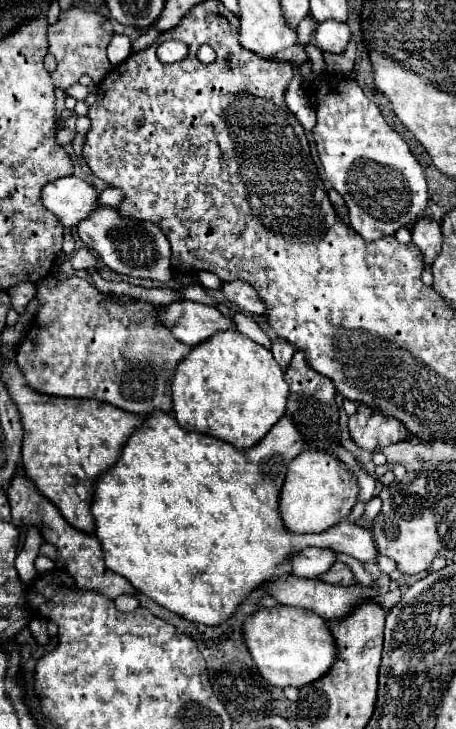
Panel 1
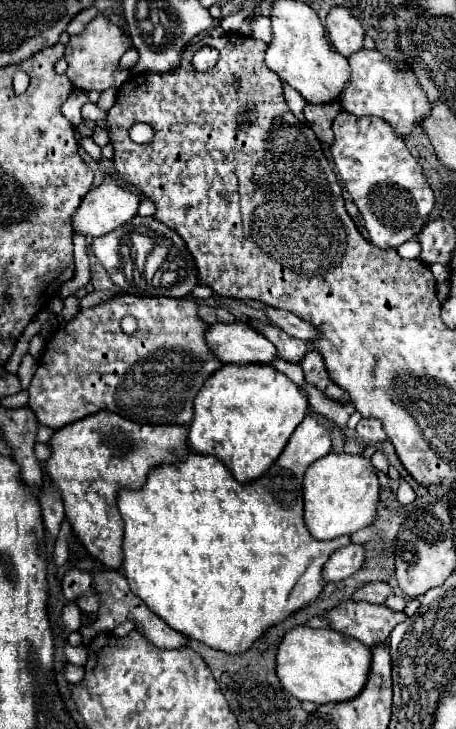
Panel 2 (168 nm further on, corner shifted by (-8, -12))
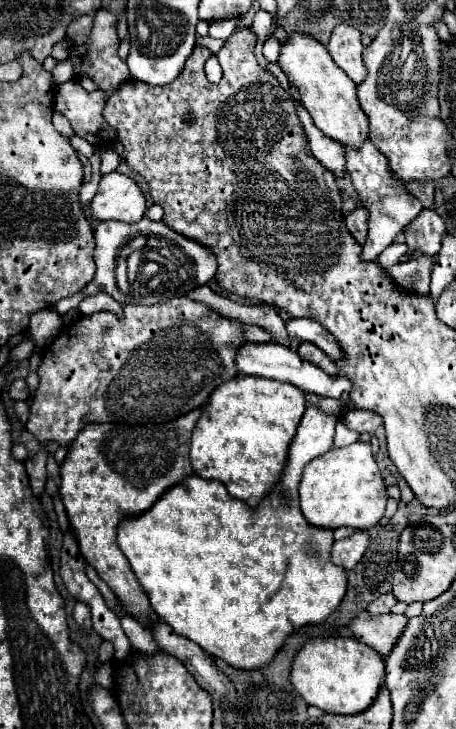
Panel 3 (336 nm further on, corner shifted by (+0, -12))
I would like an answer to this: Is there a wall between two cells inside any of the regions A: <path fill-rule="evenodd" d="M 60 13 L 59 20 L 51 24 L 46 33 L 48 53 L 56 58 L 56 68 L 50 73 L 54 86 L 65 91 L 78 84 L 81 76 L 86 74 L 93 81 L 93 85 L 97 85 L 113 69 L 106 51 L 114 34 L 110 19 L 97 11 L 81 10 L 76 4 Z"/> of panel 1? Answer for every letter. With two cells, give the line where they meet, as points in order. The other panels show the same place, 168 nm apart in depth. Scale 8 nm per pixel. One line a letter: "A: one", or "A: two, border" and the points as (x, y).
A: one

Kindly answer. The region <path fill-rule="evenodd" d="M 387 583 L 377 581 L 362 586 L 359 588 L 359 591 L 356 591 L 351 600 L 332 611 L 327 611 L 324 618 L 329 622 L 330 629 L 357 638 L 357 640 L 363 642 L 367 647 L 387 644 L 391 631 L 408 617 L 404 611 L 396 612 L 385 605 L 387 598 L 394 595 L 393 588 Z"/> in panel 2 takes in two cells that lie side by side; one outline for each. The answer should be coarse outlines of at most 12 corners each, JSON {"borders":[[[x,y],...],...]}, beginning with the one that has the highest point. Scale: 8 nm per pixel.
{"borders":[[[375,582],[359,588],[354,601],[385,605],[393,596],[388,582]],[[353,598],[324,615],[367,647],[387,644],[407,617]]]}

